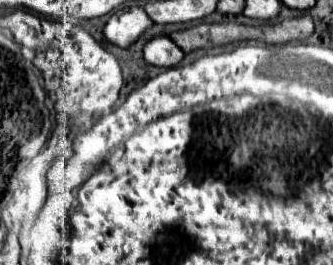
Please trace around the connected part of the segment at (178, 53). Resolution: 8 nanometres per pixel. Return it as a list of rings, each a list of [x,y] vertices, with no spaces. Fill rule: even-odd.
[[[167,36],[153,38],[151,42],[145,44],[143,52],[145,52],[145,60],[149,64],[165,66],[165,68],[177,66],[183,60],[183,56],[185,56],[185,52],[171,38],[167,38]]]

